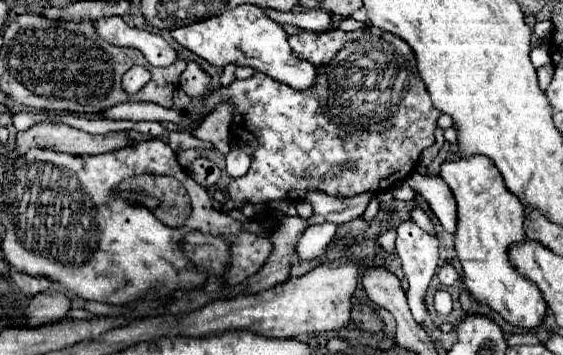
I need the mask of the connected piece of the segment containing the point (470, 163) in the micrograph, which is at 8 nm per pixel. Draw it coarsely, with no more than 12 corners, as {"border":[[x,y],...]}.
{"border":[[452,154],[456,254],[470,294],[512,326],[546,302],[512,268],[524,204],[488,156]]}

